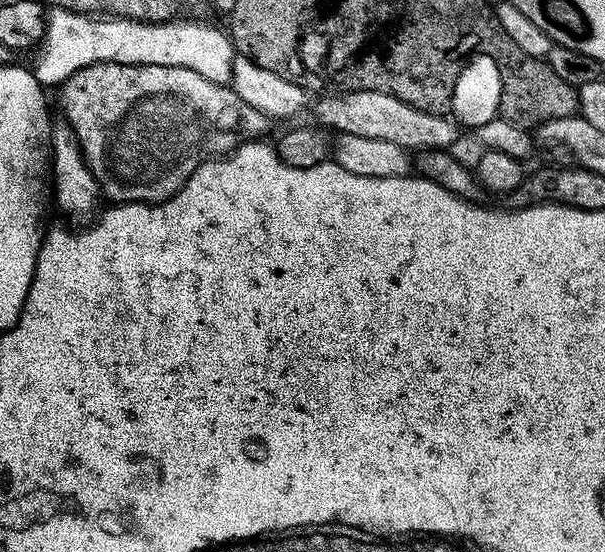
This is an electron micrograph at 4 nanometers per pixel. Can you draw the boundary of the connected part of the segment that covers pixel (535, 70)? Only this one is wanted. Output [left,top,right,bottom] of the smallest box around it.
[491,38,580,126]

